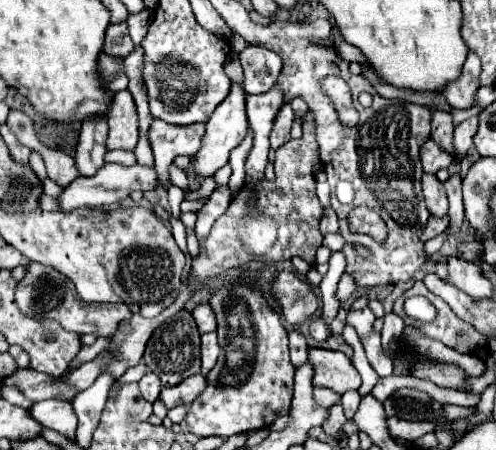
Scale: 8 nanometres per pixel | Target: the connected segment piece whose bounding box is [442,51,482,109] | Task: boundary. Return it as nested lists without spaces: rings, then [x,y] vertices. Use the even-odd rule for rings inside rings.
[[[468,53],[468,59],[462,67],[462,75],[446,87],[442,97],[454,107],[454,109],[470,109],[476,105],[476,91],[480,89],[480,59],[476,53]]]

